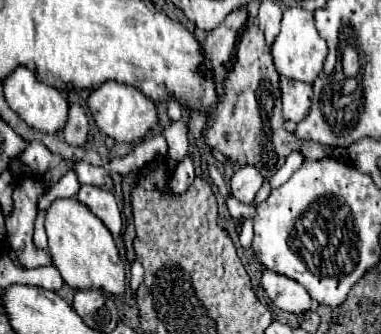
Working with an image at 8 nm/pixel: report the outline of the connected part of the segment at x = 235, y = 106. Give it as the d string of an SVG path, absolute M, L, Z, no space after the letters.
M253 22L239 38L233 70L227 74L223 90L219 90L219 104L216 107L212 114L213 124L205 130L207 146L219 150L237 166L255 166L265 178L271 178L285 164L285 158L295 152L295 148L299 148L307 160L333 156L335 148L309 140L307 144L299 144L299 140L295 140L295 136L285 130L281 116L279 74L275 72L265 36Z

